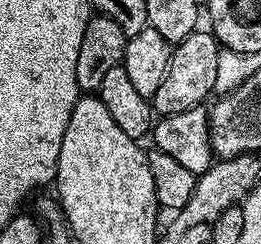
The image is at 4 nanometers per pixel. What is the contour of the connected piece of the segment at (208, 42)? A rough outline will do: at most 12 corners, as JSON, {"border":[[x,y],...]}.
{"border":[[219,40],[174,44],[150,99],[162,117],[204,106],[219,83]]}

